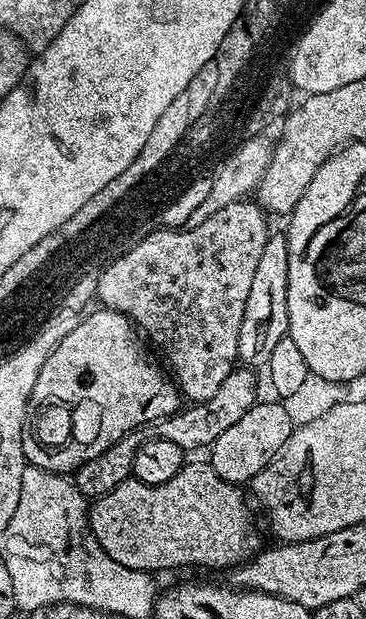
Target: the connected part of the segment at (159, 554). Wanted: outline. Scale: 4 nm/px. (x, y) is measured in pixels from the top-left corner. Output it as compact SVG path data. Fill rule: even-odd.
M190 461L179 473L171 476L171 480L158 486L130 480L96 499L91 506L89 524L103 552L127 568L150 572L173 570L176 566L189 566L192 562L197 566L236 568L258 553L263 543L253 527L249 506L237 491L240 489L234 483L220 478L212 466L201 462Z

